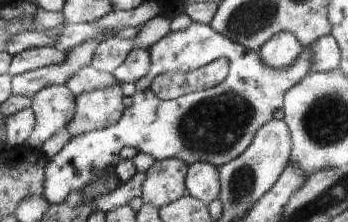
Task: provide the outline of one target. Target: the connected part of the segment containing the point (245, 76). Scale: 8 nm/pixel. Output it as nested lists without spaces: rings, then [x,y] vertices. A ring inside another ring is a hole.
[[[192,22],[184,31],[169,32],[169,34],[156,42],[149,50],[152,58],[151,72],[135,83],[136,92],[132,96],[131,106],[125,107],[125,114],[117,124],[103,130],[96,130],[80,134],[72,138],[63,150],[48,158],[45,168],[45,194],[44,197],[51,204],[63,204],[73,191],[82,193],[85,188],[91,188],[93,182],[111,176],[109,170],[116,168],[121,151],[125,147],[133,147],[139,152],[150,154],[155,161],[177,159],[189,166],[199,162],[211,162],[217,167],[235,160],[251,146],[257,132],[275,118],[275,112],[284,108],[285,95],[293,86],[299,84],[311,72],[311,64],[315,60],[315,52],[311,45],[304,46],[301,56],[285,70],[275,70],[265,64],[257,50],[245,48],[239,42],[229,40],[227,36],[219,34],[213,26]],[[177,56],[225,56],[231,62],[229,76],[215,88],[201,92],[191,93],[181,98],[164,101],[152,91],[152,84],[156,76],[169,73],[171,60]]]

